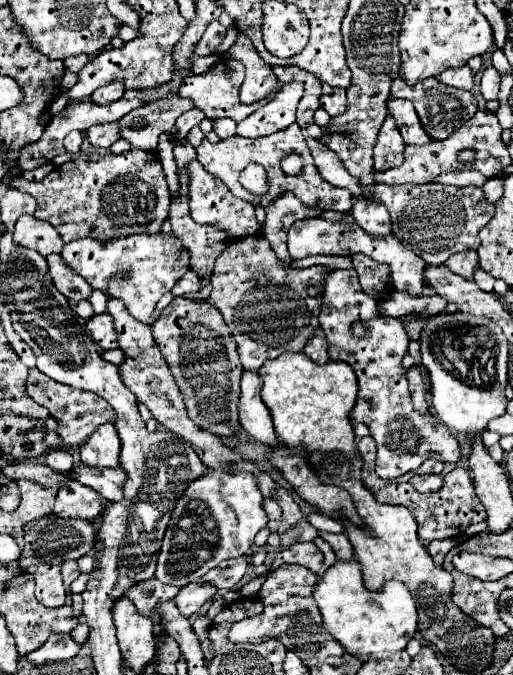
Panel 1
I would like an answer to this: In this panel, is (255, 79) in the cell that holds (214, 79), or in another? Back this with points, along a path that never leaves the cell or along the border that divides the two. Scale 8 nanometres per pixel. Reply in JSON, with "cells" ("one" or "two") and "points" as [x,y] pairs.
{"cells":"two","points":[[225,57],[241,61],[241,64],[243,64],[245,79],[239,90],[239,98],[243,105],[252,105]]}

